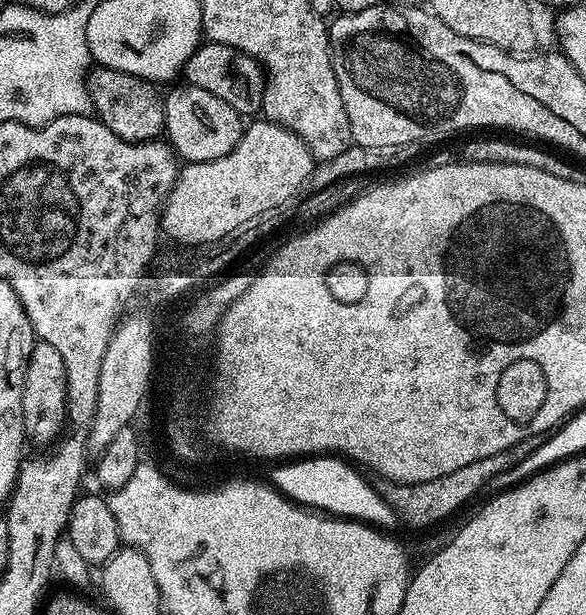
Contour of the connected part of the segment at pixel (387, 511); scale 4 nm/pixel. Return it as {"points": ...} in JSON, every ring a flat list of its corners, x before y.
{"points":[[310,456,300,458,291,462,283,463,272,474,271,483,281,494,285,494,291,501,298,505,313,508,332,516,344,517,348,520,363,521,369,525,377,526,382,530,392,530,396,524,399,525,399,515,379,493,375,491,373,485,367,482,358,474,360,473,353,465,347,461,334,456]]}

